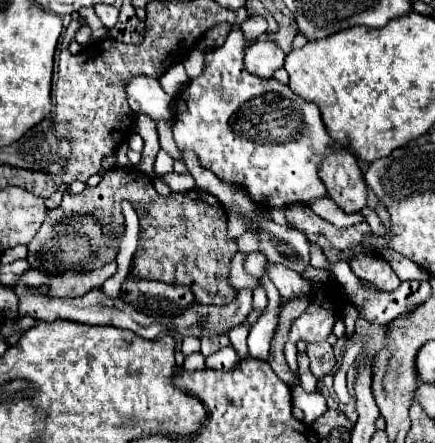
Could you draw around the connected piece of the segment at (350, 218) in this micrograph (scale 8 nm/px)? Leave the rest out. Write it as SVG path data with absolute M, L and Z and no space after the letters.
M329 197L321 199L321 201L315 201L311 203L313 211L319 215L319 217L325 217L329 223L333 223L335 227L349 227L349 225L355 225L355 223L363 223L365 217L361 213L353 213L353 215L345 215Z

